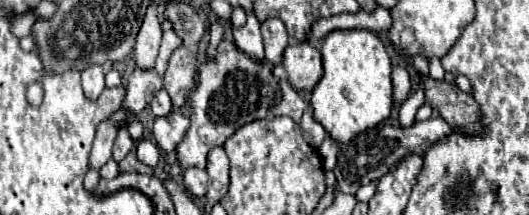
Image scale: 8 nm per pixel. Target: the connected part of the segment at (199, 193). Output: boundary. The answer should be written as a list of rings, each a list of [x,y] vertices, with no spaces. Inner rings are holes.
[[[191,167],[183,173],[183,183],[187,193],[191,193],[193,197],[203,197],[207,193],[207,171],[205,169],[197,169]]]

